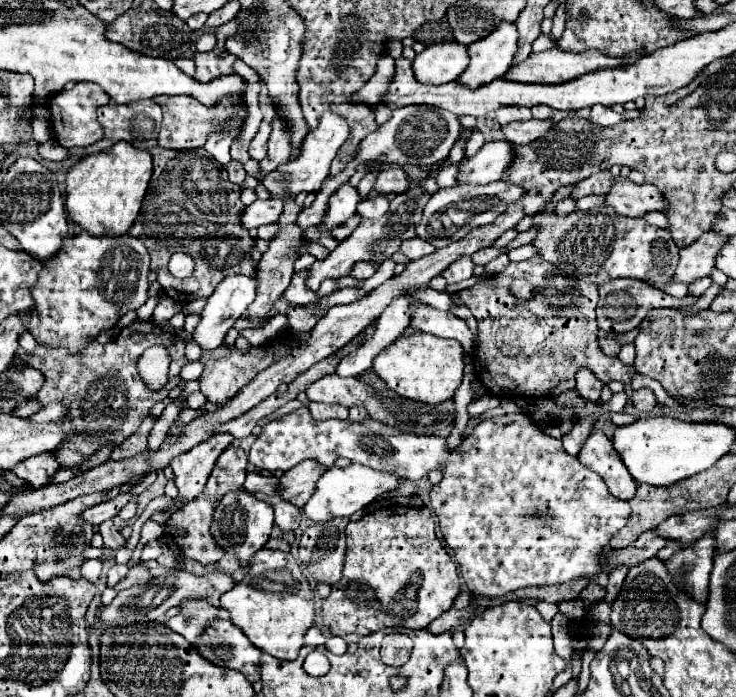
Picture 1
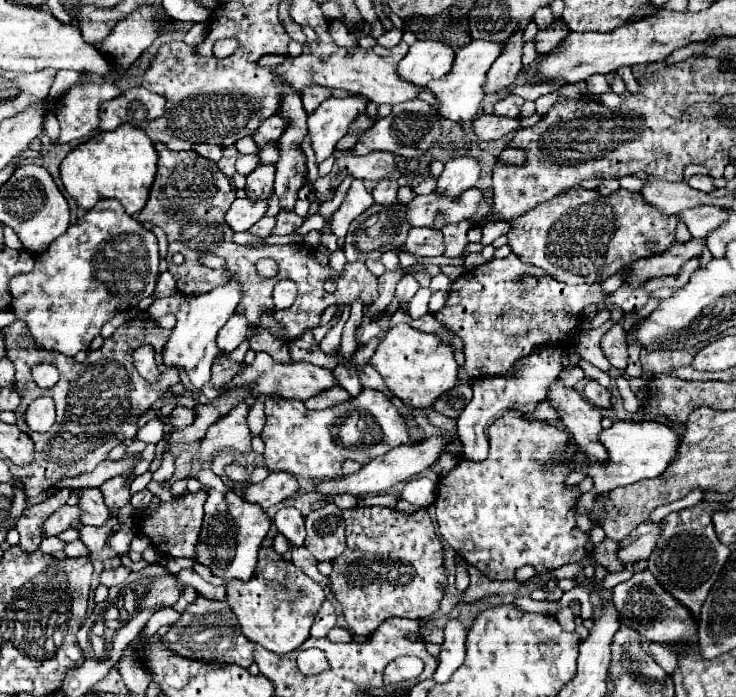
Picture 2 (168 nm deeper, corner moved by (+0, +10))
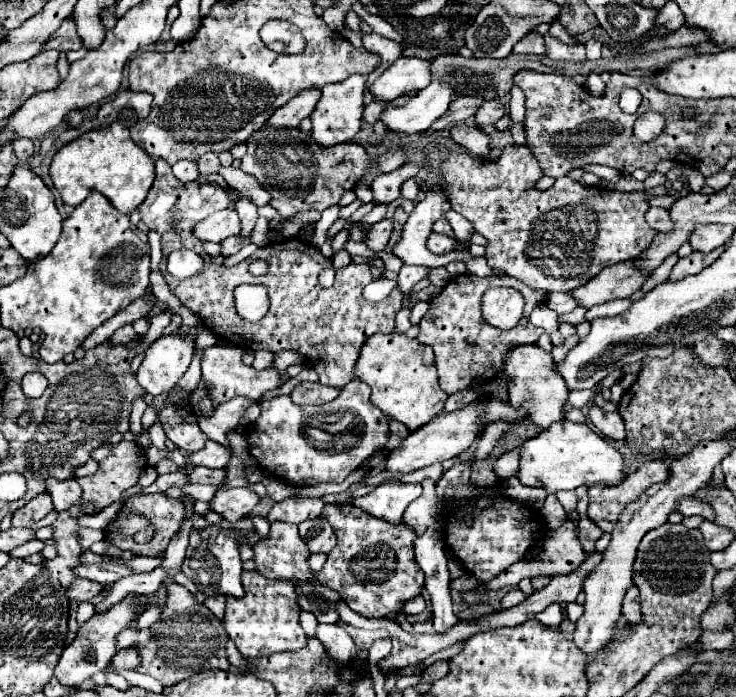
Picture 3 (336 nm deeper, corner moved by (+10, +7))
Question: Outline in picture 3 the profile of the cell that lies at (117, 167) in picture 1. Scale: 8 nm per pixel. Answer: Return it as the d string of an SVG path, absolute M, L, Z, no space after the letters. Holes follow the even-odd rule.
M112 122L62 146L52 158L50 178L64 204L78 206L88 194L100 192L112 202L114 208L118 208L118 212L130 214L148 196L154 182L154 162L138 144L134 144L130 130L122 122Z

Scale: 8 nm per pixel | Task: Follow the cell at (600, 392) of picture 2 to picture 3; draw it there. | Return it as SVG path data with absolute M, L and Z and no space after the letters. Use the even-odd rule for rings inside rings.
M590 404L588 410L590 422L596 426L596 430L610 440L626 440L626 430L624 430L624 420L618 412L614 414L604 414L596 404Z

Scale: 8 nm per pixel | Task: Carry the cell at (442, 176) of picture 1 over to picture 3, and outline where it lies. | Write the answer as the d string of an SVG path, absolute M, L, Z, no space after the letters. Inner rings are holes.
M388 204L376 205L369 214L363 217L360 221L356 222L356 224L365 229L366 226L373 225L376 222L379 222L380 220L385 218L388 212L388 207L389 207Z

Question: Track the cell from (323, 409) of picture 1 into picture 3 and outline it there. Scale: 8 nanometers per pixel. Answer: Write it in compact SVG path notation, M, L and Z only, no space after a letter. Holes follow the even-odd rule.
M302 382L294 388L294 392L290 396L292 396L292 402L298 406L302 406L302 404L326 404L338 396L338 388L324 386L320 382Z

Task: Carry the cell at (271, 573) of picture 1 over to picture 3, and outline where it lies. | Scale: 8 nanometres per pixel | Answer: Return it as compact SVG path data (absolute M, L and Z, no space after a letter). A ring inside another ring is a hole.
M250 570L242 572L242 586L246 590L246 596L232 600L232 604L226 604L224 616L224 628L234 640L240 654L244 658L260 658L274 652L294 652L304 648L308 636L298 622L300 608L296 604L296 592L292 584L284 584L280 580L264 580L264 576L260 576L256 570Z

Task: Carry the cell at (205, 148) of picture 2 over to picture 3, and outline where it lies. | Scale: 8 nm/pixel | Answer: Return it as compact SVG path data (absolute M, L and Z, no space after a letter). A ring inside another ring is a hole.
M182 160L182 162L176 162L172 166L172 174L182 182L182 184L188 184L188 182L194 182L198 178L198 170L196 170L196 162L190 162L190 160Z

